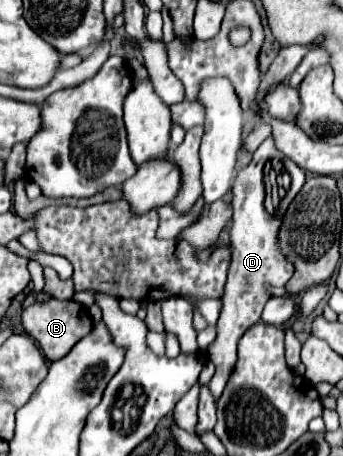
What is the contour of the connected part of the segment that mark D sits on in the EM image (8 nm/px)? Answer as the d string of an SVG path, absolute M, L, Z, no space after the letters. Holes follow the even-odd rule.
M271 135L259 145L259 149L253 155L253 161L245 169L241 169L235 177L233 219L231 219L231 231L229 231L231 265L227 271L225 293L221 297L221 313L217 319L217 337L207 347L209 361L217 369L211 383L209 383L209 389L215 399L221 397L221 393L227 385L227 379L231 377L231 373L235 369L237 343L239 343L241 335L261 319L263 305L271 297L263 285L269 281L271 285L283 287L287 283L287 279L293 275L293 265L287 259L283 259L283 255L279 253L277 231L279 231L279 223L281 223L283 213L287 211L293 197L301 191L303 183L305 183L305 171L297 163L287 159L287 155L283 155L275 147L275 141ZM269 161L271 163L275 161L275 165L281 165L281 193L279 193L279 203L273 205L273 211L269 211L265 207L267 193L265 193L265 183L263 183L263 169L265 169L265 163L269 163Z

